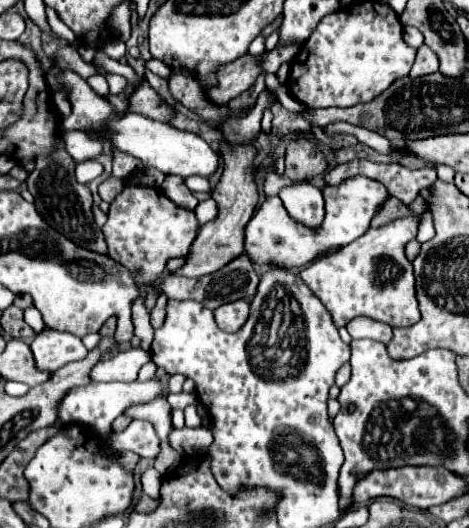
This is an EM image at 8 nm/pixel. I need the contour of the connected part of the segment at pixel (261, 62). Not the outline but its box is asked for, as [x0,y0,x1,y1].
[206,45,298,105]

